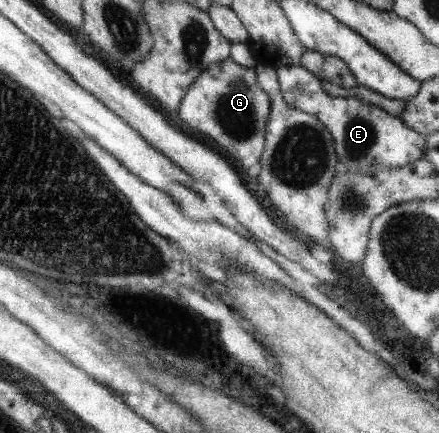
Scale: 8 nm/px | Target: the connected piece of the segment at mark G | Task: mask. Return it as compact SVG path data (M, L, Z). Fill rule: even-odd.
M231 57L221 63L211 63L189 86L182 99L179 119L195 137L213 139L215 149L233 155L235 167L249 169L260 163L265 147L265 132L268 127L271 102L256 80L254 68L237 64Z

